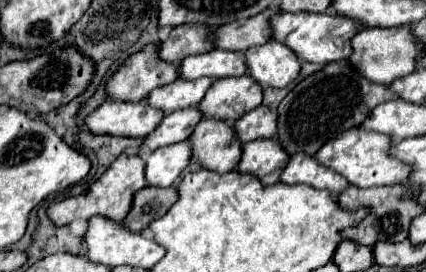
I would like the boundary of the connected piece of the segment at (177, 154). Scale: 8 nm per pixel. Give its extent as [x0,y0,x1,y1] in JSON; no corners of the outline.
[145,142,191,188]

